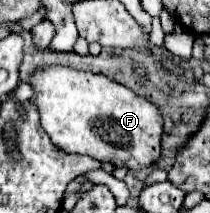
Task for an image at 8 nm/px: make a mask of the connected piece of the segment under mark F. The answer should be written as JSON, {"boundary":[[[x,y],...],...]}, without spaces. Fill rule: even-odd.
{"boundary":[[[53,65],[37,71],[31,79],[37,97],[31,99],[41,115],[41,125],[65,153],[81,153],[115,167],[139,171],[151,167],[161,155],[163,117],[145,97],[135,95],[121,83],[91,71]]]}

